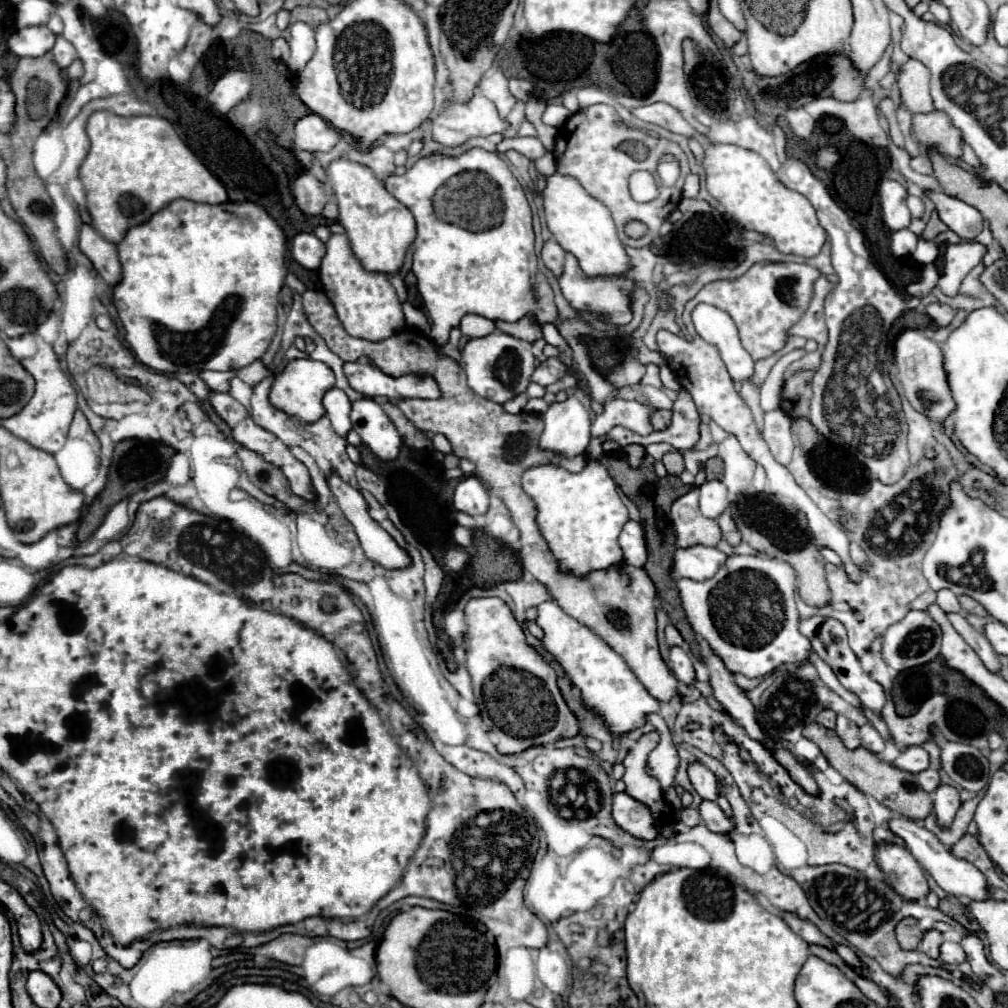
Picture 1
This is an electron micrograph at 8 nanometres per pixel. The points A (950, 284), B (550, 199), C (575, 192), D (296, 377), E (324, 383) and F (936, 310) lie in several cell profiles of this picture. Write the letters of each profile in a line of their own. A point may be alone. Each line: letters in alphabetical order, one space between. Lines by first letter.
A
B C
D E
F

